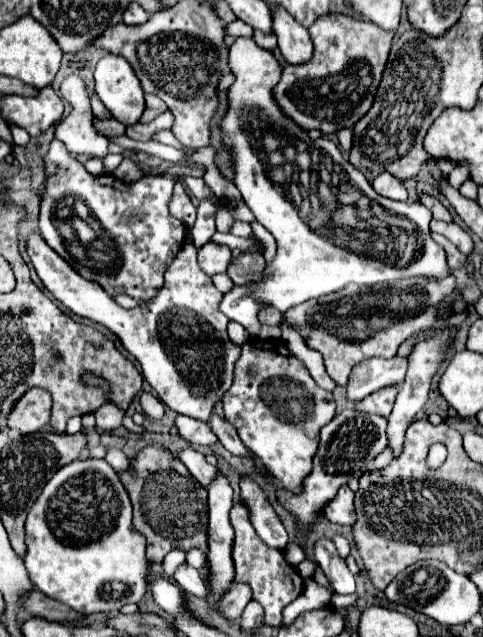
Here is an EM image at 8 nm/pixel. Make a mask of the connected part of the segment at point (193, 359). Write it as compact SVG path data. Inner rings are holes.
M32 232L26 236L26 252L42 284L58 302L62 302L72 314L90 318L120 338L122 346L140 362L144 378L166 406L178 414L208 422L214 404L222 400L232 384L232 370L240 356L240 346L228 342L228 320L216 310L222 294L212 284L212 278L200 270L192 242L186 242L166 268L164 284L156 298L150 302L138 302L134 310L118 306L100 284L82 278L44 242L40 234Z

